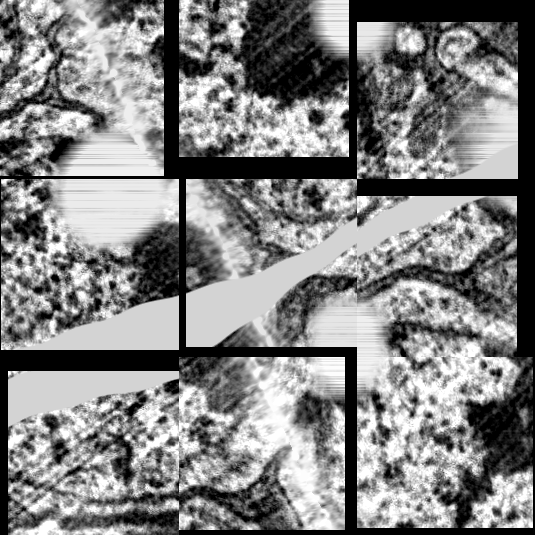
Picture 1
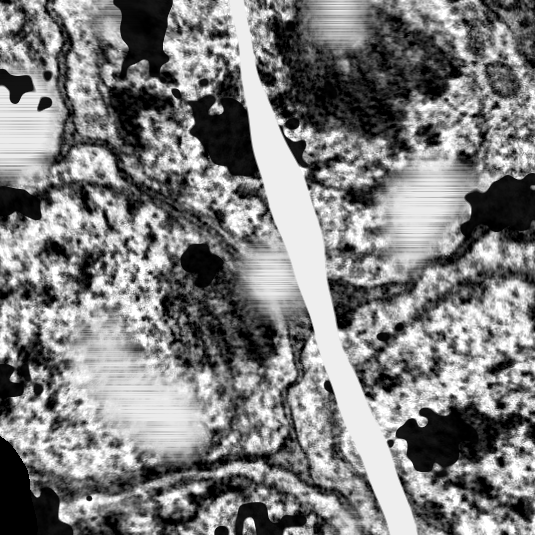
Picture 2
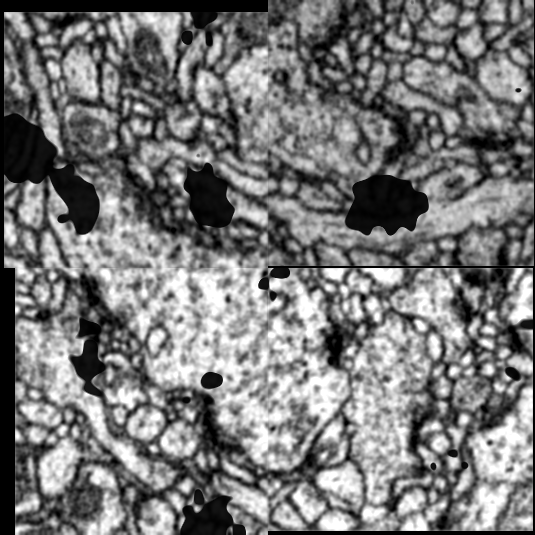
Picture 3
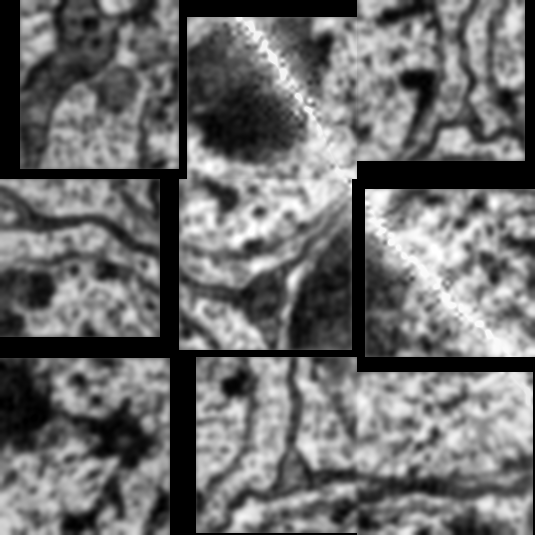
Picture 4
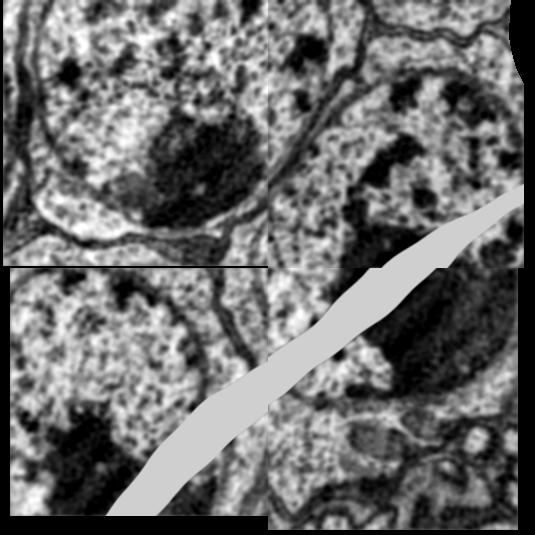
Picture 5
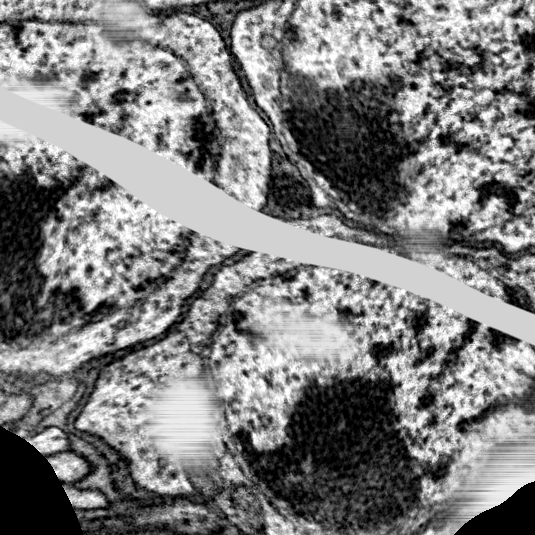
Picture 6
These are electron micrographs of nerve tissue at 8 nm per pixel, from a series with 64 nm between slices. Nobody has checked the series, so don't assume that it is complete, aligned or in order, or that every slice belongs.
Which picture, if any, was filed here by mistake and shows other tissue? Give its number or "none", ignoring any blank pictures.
3

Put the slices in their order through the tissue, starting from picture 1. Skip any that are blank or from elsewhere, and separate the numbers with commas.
1, 5, 6, 4, 2

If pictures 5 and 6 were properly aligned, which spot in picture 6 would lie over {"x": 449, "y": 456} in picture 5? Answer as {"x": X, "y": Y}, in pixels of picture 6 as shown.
{"x": 225, "y": 528}

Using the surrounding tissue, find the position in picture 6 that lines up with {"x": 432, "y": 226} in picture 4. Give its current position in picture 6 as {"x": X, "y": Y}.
{"x": 458, "y": 200}

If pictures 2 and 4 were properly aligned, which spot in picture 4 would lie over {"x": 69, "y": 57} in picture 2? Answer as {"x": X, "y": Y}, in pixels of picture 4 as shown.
{"x": 462, "y": 50}

